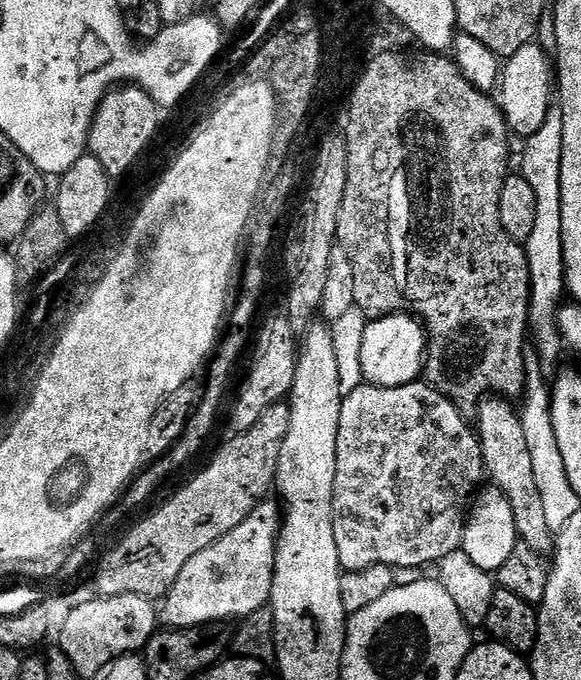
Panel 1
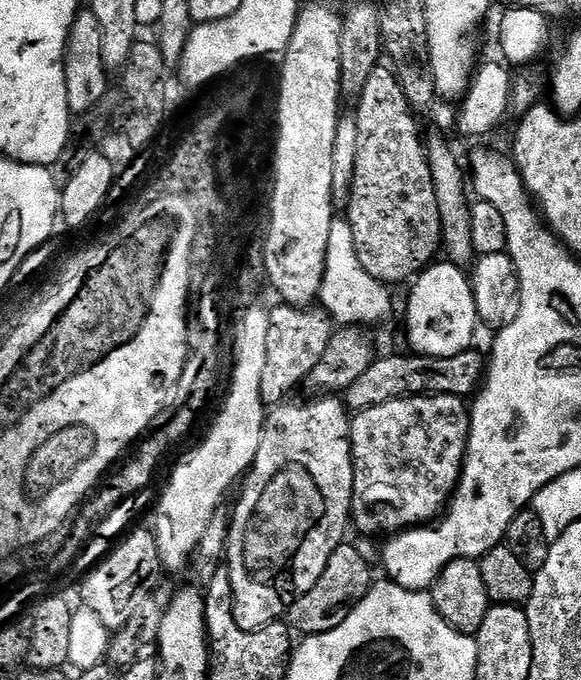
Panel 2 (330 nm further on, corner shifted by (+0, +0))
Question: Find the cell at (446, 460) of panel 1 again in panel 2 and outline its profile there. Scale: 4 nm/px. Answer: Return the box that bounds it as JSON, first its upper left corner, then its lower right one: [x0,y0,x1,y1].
[350,396,470,536]

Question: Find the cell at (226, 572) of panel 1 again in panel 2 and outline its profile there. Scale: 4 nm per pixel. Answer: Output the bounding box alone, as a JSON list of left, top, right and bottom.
[226,398,354,630]

